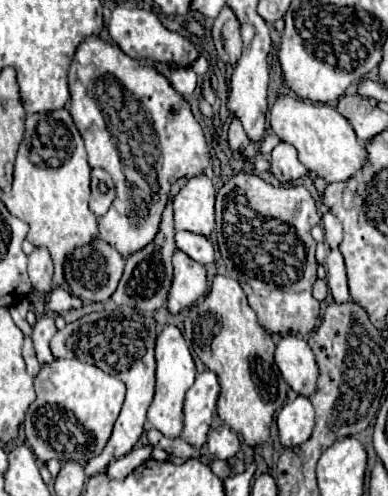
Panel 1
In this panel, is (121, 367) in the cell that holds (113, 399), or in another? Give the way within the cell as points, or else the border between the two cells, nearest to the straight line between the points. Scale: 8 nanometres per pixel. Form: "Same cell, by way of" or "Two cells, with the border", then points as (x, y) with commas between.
Two cells, with the border (82, 362), (94, 364), (97, 368), (101, 368), (101, 370), (108, 372), (111, 376), (117, 377), (121, 382), (125, 383), (125, 401), (109, 439)

